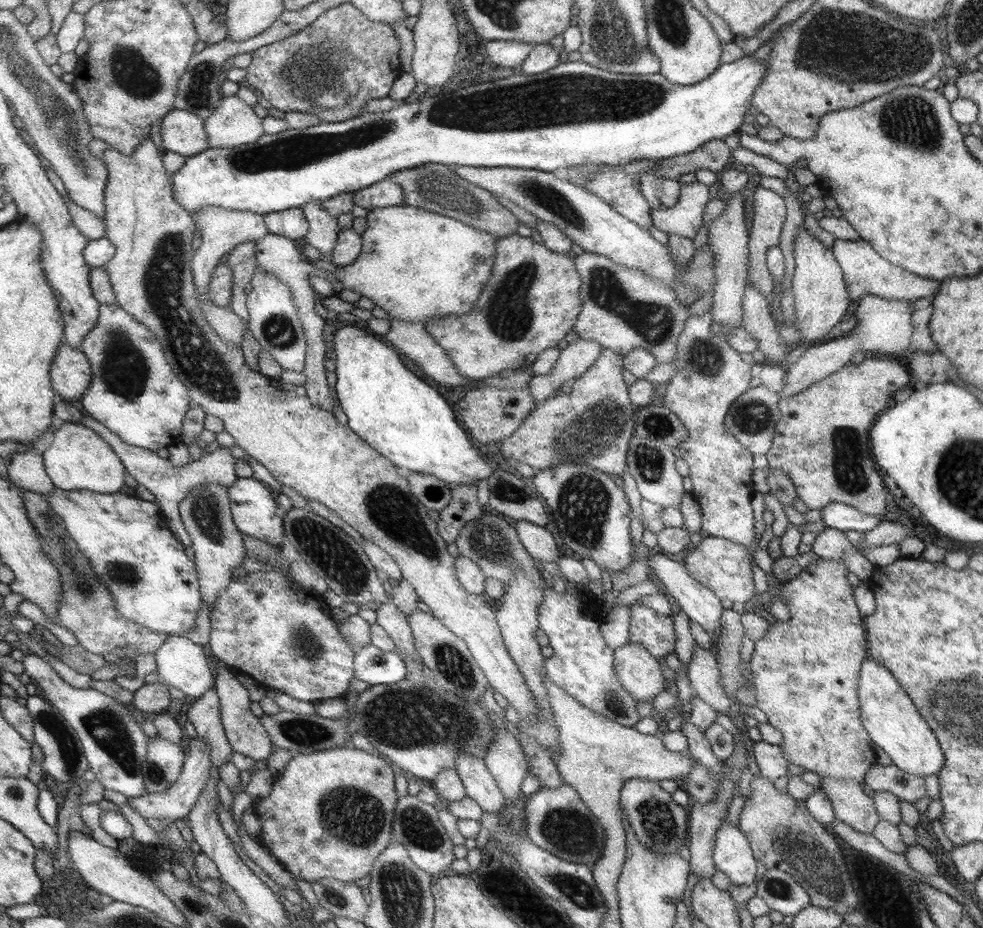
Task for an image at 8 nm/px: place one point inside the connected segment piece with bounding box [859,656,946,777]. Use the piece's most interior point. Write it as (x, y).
(895, 724)

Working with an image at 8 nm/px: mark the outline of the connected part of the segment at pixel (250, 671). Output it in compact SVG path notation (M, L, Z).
M280 545L276 546L276 550L278 557L275 562L267 562L266 568L260 572L233 579L227 590L220 594L211 618L210 650L215 658L231 669L240 669L267 688L282 691L295 699L315 703L334 697L342 698L354 678L354 650L343 633L338 632L336 622L324 612L322 595L288 577L291 563L282 553Z

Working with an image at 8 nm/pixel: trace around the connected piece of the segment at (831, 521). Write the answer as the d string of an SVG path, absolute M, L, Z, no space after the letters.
M840 503L828 504L820 511L822 519L828 527L842 532L846 532L846 530L868 532L880 524L880 518L883 517L882 515L866 515L852 506Z

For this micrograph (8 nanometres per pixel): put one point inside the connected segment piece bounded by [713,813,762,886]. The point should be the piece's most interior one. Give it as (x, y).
(732, 854)

